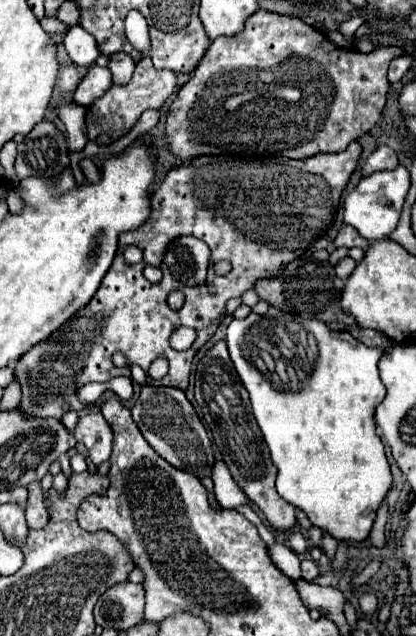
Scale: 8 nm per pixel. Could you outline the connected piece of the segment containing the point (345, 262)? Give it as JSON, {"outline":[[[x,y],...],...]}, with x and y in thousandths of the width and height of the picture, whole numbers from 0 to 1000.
{"outline":[[[829,403],[810,418],[805,418],[805,425],[810,425],[810,434],[820,437],[820,440],[834,440],[839,434],[844,434],[844,428],[853,425],[853,409],[844,406],[844,403]]]}

